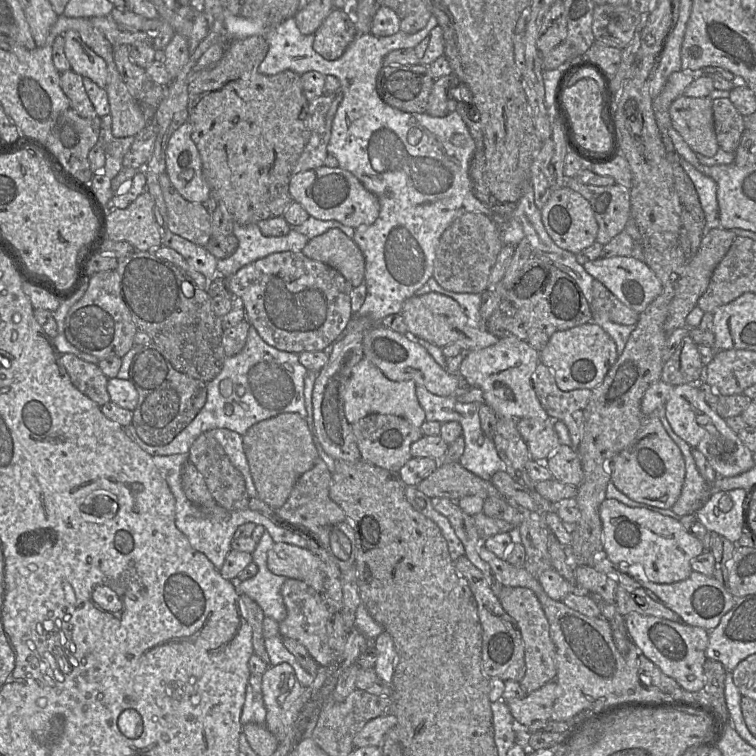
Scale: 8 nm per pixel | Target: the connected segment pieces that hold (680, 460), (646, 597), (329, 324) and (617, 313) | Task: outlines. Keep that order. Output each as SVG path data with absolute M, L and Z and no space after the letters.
M657 415L645 416L644 425L635 439L624 450L618 453L611 462L611 482L628 498L661 509L671 509L677 502L686 476L684 456L664 429Z
M619 584L616 590L615 604L623 616L630 612L636 612L641 615L682 622L680 616L660 602L651 591L647 591L646 594L643 589L625 587Z
M277 252L256 260L225 277L229 292L242 299L245 320L268 345L285 352L326 351L342 334L354 315L351 292L354 287L334 268L306 257L302 252Z
M594 279L592 285L592 303L594 315L601 315L622 325L636 325L639 313L619 301L600 281Z

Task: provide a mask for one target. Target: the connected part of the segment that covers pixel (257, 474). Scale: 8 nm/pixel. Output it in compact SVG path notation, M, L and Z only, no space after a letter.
M282 413L252 425L242 436L243 450L260 500L276 510L287 501L298 478L320 458L314 435L298 413Z

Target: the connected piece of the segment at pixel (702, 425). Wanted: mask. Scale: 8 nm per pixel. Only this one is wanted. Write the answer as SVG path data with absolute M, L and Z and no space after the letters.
M698 384L674 386L665 403L665 413L674 433L707 458L717 477L737 476L754 466L753 453L726 424L725 419L712 409Z

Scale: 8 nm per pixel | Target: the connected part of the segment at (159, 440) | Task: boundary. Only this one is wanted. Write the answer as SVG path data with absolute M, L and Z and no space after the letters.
M153 342L140 347L132 360L129 376L138 393L131 425L147 445L169 444L193 421L206 402L207 384L175 370L165 352Z

